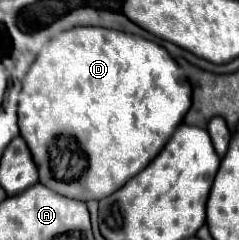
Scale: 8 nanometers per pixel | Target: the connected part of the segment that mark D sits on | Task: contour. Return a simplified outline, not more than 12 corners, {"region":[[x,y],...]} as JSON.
{"region":[[56,35],[22,79],[40,183],[138,175],[192,105],[164,47]]}

